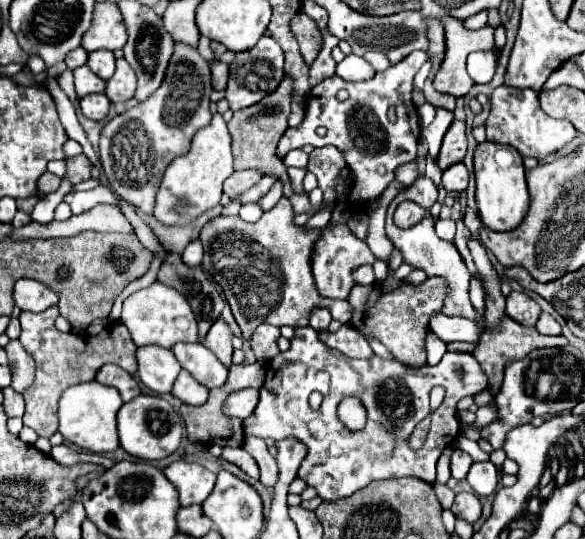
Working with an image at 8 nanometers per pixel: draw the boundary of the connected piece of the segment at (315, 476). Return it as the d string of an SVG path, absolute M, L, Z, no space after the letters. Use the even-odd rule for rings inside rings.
M295 327L291 347L273 357L267 365L265 383L259 389L259 403L253 415L243 419L245 435L271 437L275 441L293 437L305 443L307 457L303 459L297 477L315 487L323 501L349 497L371 481L379 479L417 477L425 483L435 483L435 465L441 451L453 445L459 437L461 425L457 419L457 401L487 389L487 377L481 373L475 357L471 353L449 351L435 367L423 365L413 369L381 357L373 357L369 361L347 359L361 375L347 361L339 363L339 359L341 355L329 349L319 339L315 329ZM321 375L325 375L325 379L317 379ZM435 385L445 389L445 399L439 409L431 411L429 393ZM313 391L323 395L323 405L319 411L311 411L307 403ZM349 393L355 393L367 409L367 425L359 433L349 433L337 419L337 403ZM425 417L431 419L425 445L419 451L411 451L407 437Z

